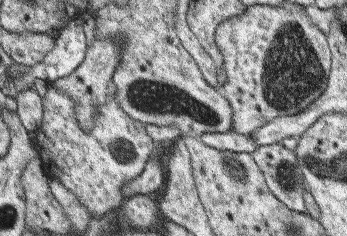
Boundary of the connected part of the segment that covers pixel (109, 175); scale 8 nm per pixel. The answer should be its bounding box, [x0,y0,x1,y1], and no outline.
[37,84,158,217]

